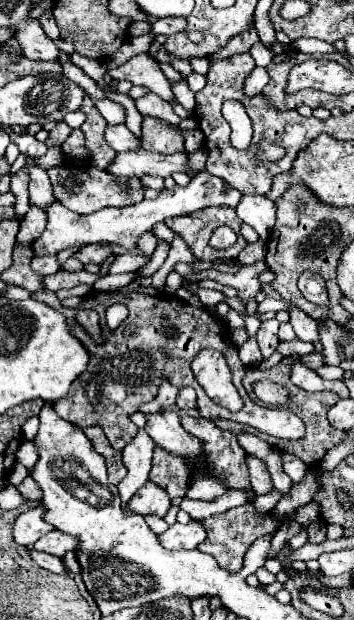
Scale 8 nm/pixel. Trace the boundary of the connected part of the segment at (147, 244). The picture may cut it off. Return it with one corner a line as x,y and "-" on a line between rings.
144,232
140,238
138,238
138,244
136,244
146,256
152,256
154,252
154,234
152,232

